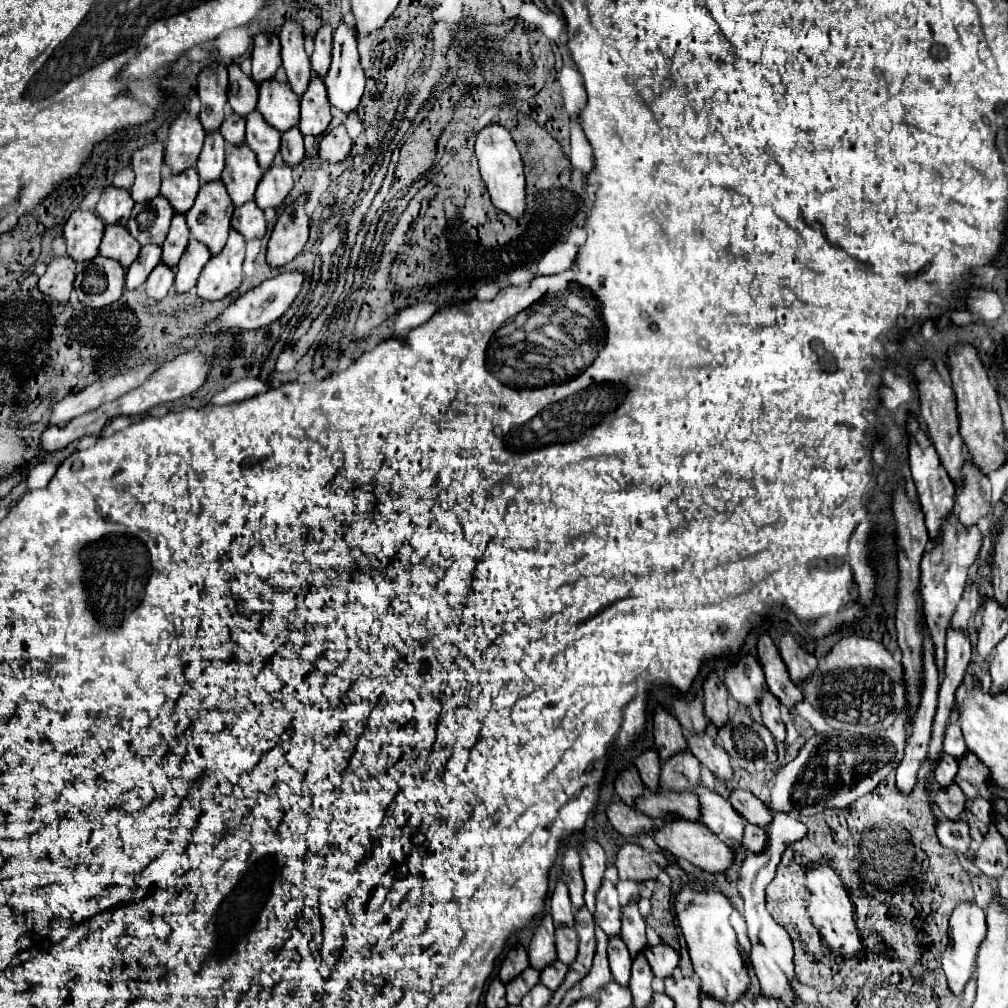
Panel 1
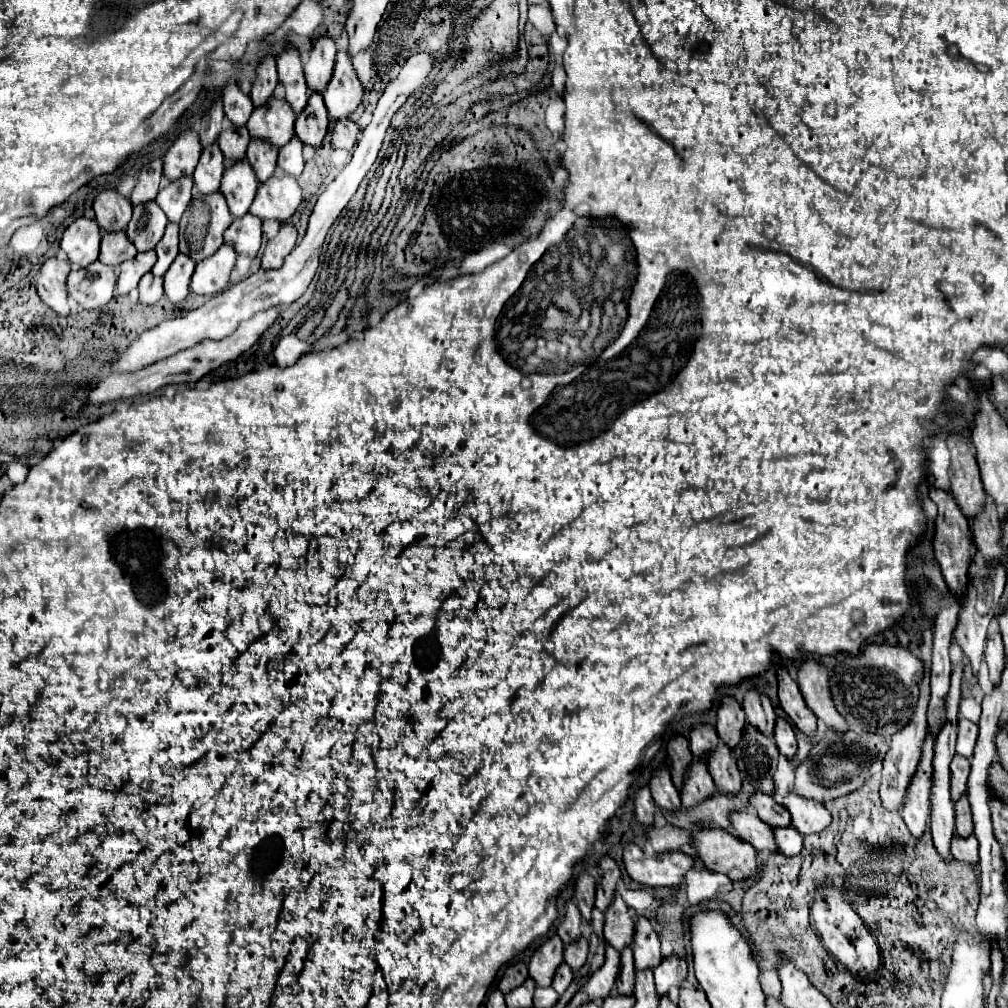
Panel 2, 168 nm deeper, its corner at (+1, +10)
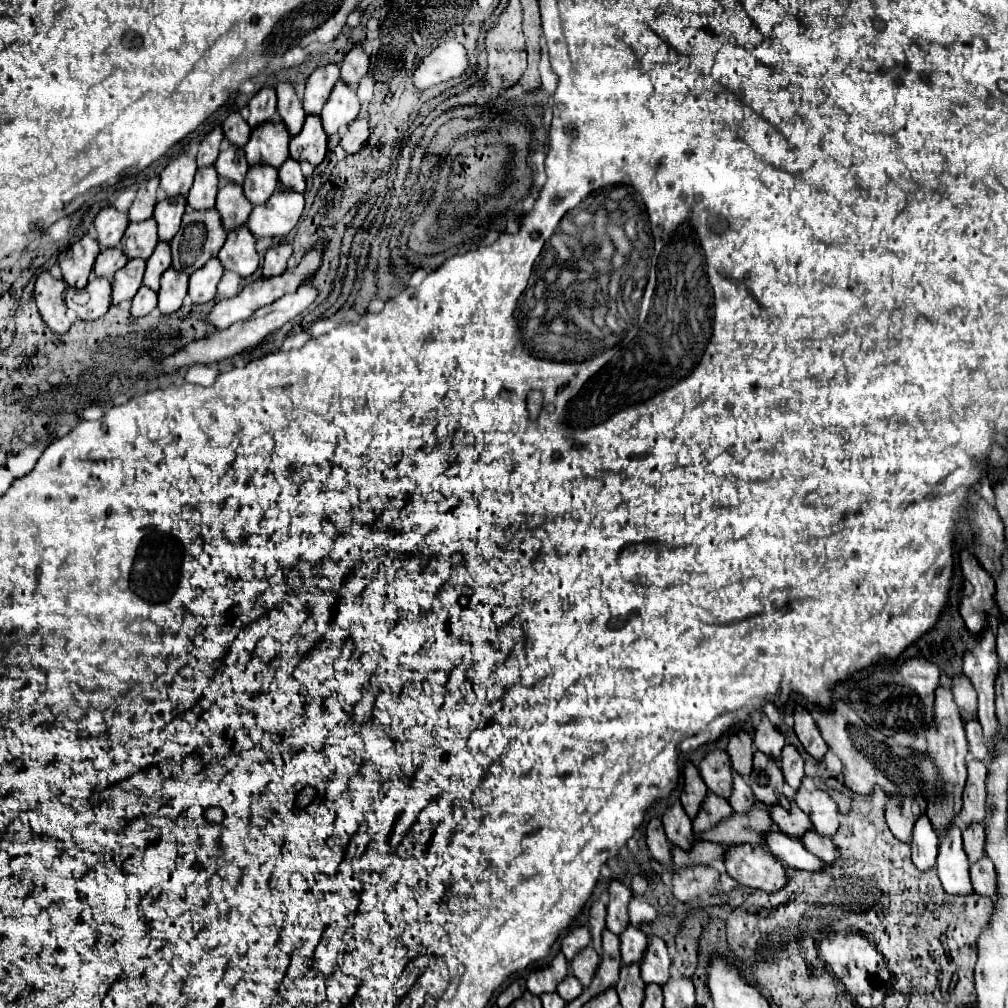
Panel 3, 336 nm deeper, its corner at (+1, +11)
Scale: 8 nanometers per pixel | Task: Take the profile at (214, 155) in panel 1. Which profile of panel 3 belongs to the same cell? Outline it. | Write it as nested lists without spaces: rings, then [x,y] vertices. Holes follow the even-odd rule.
[[[203,168],[203,172],[195,174],[195,182],[187,194],[187,206],[193,210],[213,208],[217,188],[219,188],[219,176],[215,168]]]

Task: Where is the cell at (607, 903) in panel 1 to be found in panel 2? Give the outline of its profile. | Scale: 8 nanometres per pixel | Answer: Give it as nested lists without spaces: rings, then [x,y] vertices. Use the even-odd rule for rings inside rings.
[[[615,893],[613,903],[605,911],[605,941],[621,951],[623,945],[629,945],[633,939],[633,925],[635,921],[631,919],[625,901]]]

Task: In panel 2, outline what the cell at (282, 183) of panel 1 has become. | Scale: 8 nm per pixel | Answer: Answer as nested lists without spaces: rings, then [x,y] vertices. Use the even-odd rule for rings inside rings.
[[[277,171],[257,189],[255,201],[251,203],[249,211],[259,219],[277,219],[283,223],[289,221],[289,217],[297,211],[299,203],[301,203],[301,189],[295,177]]]

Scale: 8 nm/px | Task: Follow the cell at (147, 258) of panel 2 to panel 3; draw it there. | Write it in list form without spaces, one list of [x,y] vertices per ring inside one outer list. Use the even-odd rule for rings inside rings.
[[[129,260],[113,278],[113,292],[111,292],[111,300],[113,304],[119,304],[123,300],[131,300],[137,290],[141,288],[141,280],[143,280],[143,272],[145,272],[145,260]]]

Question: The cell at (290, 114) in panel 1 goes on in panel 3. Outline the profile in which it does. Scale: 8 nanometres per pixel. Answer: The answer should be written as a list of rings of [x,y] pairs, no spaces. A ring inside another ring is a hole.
[[[281,122],[261,124],[251,132],[251,140],[245,146],[245,158],[249,166],[267,164],[281,168],[289,158],[289,138],[287,128]]]

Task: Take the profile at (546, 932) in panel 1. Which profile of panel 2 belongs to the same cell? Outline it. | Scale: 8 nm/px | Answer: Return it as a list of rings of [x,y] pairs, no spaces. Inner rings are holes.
[[[553,935],[545,943],[541,943],[533,953],[529,961],[529,975],[537,981],[539,987],[549,987],[551,977],[555,969],[561,965],[561,961],[563,961],[563,943],[559,935]]]

